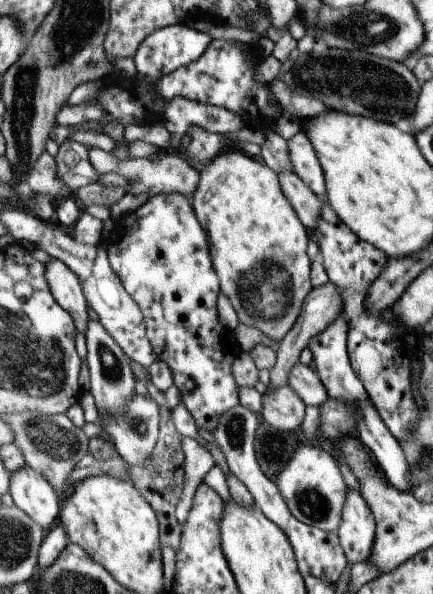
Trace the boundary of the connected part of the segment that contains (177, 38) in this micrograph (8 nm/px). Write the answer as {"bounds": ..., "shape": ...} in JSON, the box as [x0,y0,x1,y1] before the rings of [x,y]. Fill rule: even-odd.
{"bounds":[131,24,212,80],"shape":[[[173,24],[147,35],[131,58],[139,77],[145,80],[158,80],[174,69],[195,61],[208,48],[211,41],[212,38],[207,33],[199,32],[186,24]]]}

